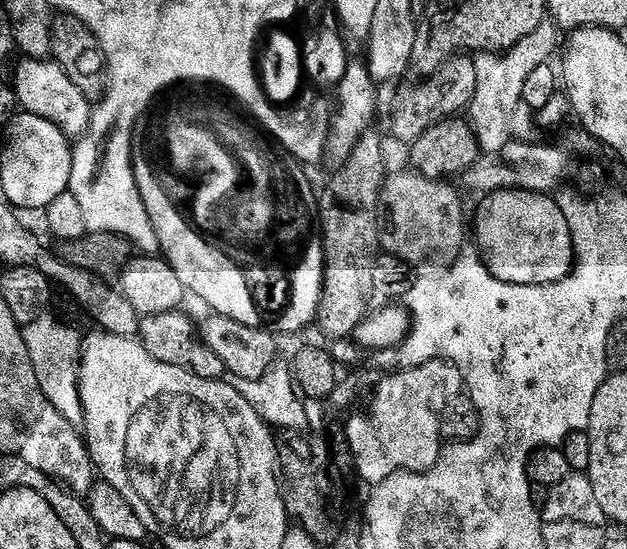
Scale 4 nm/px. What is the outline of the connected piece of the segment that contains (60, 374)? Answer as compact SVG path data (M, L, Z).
M43 315L30 325L23 326L26 351L34 363L38 383L53 407L75 427L84 424L84 404L80 398L80 358L84 351L84 337L72 325L56 317Z

